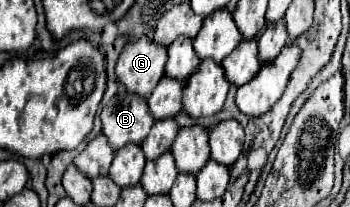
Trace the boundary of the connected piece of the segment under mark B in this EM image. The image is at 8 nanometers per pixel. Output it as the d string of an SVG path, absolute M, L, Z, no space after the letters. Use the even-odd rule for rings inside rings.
M123 87L119 89L119 93L103 107L101 111L101 121L103 121L103 133L111 145L113 151L119 151L123 145L127 143L143 143L143 139L149 135L155 119L151 117L151 113L147 113L147 101L139 99L133 93L127 93Z

